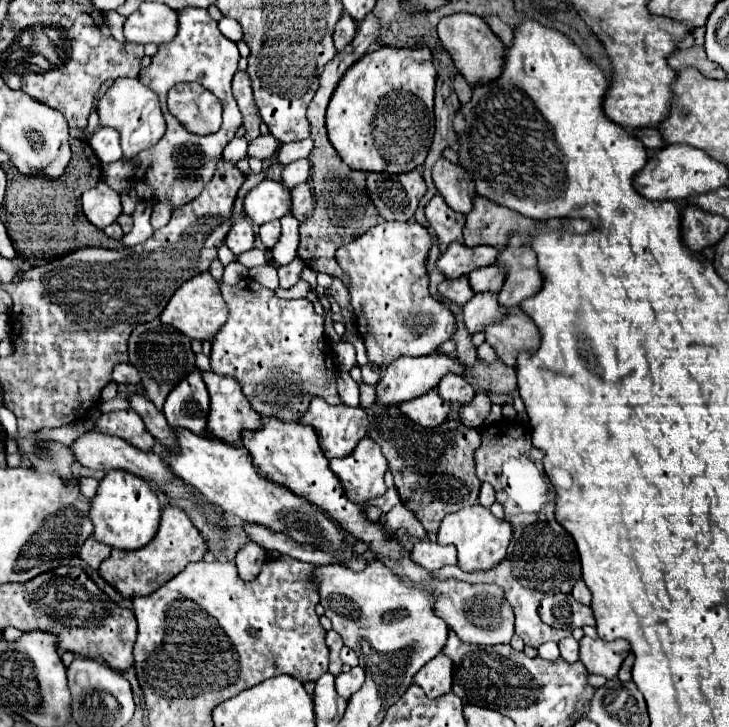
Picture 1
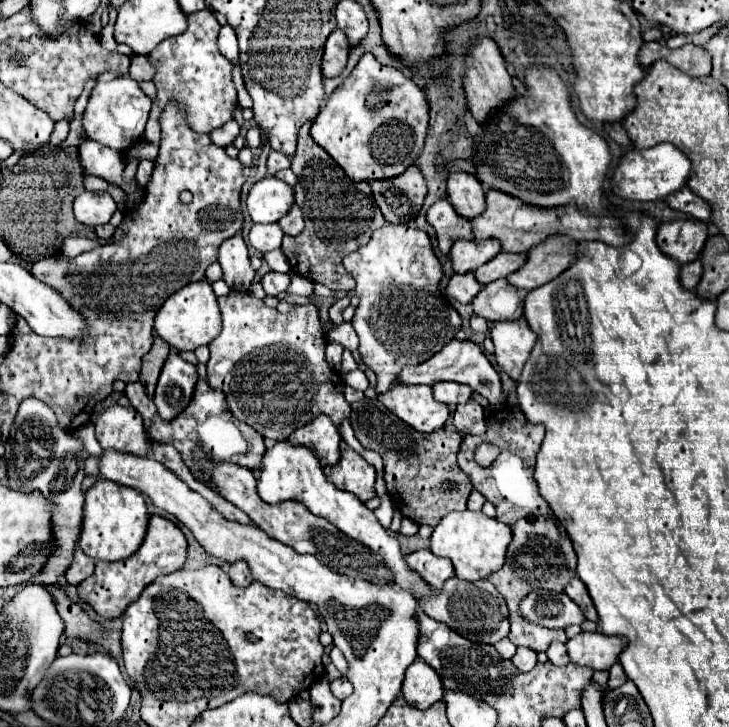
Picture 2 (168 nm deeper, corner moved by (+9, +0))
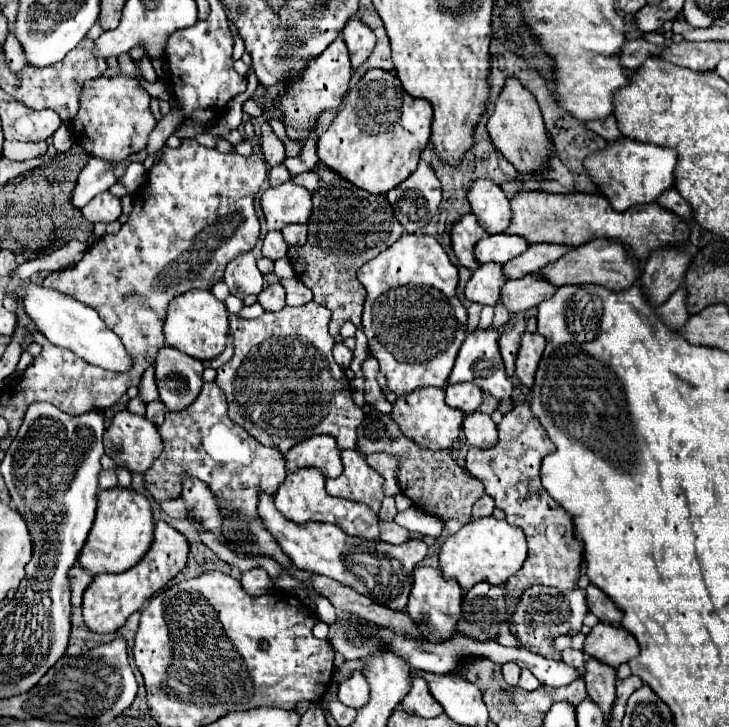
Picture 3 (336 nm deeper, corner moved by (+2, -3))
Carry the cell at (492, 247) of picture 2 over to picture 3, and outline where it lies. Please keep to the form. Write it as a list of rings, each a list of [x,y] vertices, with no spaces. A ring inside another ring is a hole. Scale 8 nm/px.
[[[487,235],[475,245],[475,259],[483,263],[507,263],[515,255],[521,255],[529,243],[519,235]]]

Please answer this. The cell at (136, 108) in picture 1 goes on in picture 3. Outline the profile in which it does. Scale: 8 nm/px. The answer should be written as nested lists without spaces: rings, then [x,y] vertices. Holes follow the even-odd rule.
[[[97,77],[91,79],[81,93],[81,109],[71,119],[75,143],[79,143],[89,155],[121,161],[145,149],[147,135],[153,131],[157,119],[149,109],[149,93],[131,77]]]

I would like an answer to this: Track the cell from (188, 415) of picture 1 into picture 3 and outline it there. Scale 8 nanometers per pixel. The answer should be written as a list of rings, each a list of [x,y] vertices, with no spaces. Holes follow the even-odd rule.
[[[163,347],[155,361],[161,401],[169,411],[181,411],[193,403],[203,387],[203,363],[173,347]]]

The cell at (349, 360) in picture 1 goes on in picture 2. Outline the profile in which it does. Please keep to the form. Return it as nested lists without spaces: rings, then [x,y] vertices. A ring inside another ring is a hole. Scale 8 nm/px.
[[[328,342],[326,346],[326,362],[334,368],[334,370],[340,370],[340,358],[342,358],[342,346],[336,344],[336,342]]]

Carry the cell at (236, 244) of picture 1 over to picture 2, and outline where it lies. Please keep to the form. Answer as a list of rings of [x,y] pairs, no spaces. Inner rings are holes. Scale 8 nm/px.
[[[232,236],[220,246],[220,256],[218,262],[222,266],[222,280],[234,290],[234,292],[244,292],[250,288],[254,280],[254,268],[250,264],[248,248],[242,240],[242,236]]]

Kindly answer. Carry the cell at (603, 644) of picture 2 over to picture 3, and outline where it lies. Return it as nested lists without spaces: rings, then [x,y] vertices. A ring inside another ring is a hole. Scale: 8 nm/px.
[[[597,623],[585,637],[583,653],[609,667],[619,667],[639,655],[639,645],[637,639],[623,627]]]

